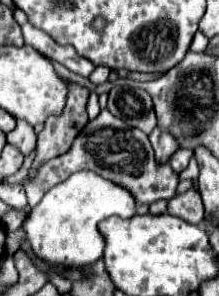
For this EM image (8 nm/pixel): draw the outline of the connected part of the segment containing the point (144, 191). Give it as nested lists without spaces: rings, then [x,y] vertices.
[[[106,108],[94,120],[90,120],[86,128],[74,138],[70,152],[64,152],[62,156],[48,160],[46,164],[42,164],[42,168],[36,170],[32,178],[24,180],[28,204],[36,206],[42,200],[46,190],[50,190],[52,186],[60,184],[70,174],[80,172],[80,170],[92,170],[98,176],[126,188],[134,196],[136,204],[150,204],[160,198],[170,200],[178,186],[178,174],[168,164],[156,164],[154,150],[150,146],[148,136],[142,130],[128,126],[122,118],[116,118]]]

